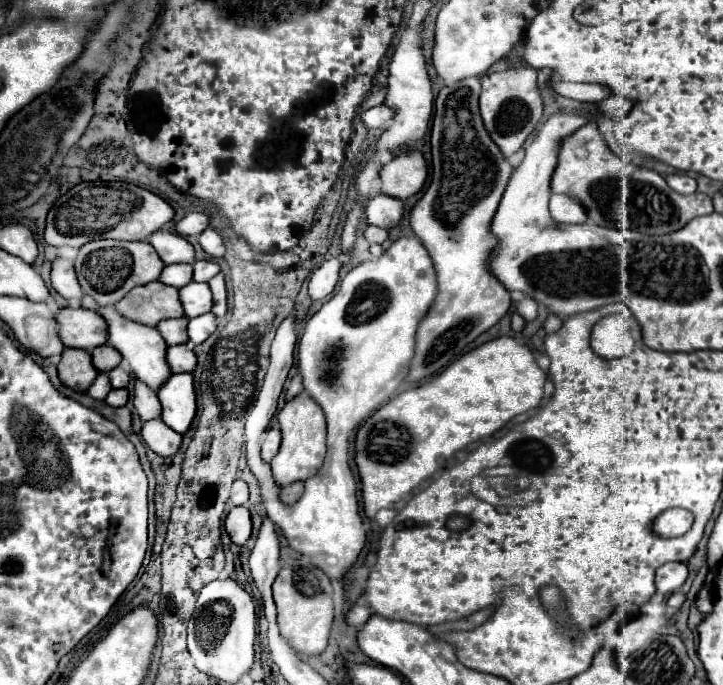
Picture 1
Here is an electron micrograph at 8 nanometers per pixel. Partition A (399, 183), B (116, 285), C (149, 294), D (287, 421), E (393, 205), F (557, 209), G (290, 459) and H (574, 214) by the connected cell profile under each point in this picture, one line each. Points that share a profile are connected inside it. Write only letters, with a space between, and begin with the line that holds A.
A
B
C
D G
E
F H

